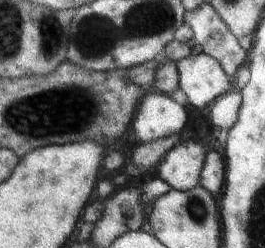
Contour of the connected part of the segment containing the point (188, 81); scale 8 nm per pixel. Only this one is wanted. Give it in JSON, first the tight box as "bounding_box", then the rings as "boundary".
{"bounding_box":[177,53,230,109],"boundary":[[[191,53],[177,62],[179,87],[196,109],[210,105],[214,99],[228,93],[230,81],[222,65],[207,54]]]}

